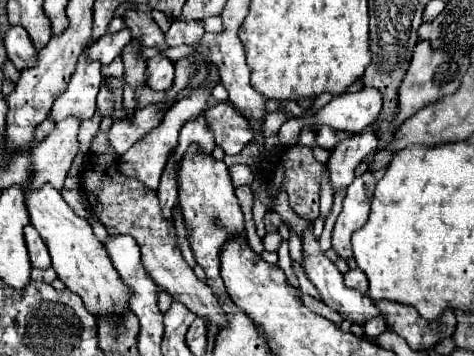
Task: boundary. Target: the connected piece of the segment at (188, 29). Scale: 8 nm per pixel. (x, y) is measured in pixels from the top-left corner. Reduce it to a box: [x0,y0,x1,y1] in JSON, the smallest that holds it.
[165,21,203,47]

